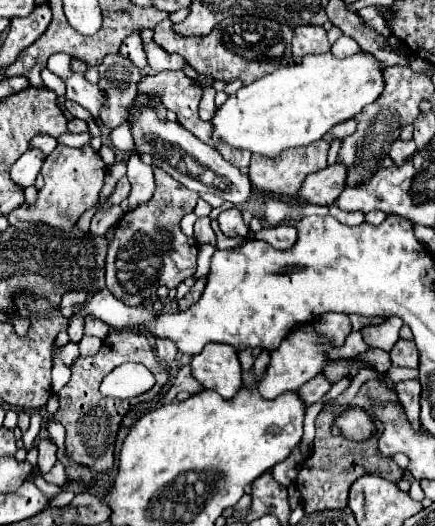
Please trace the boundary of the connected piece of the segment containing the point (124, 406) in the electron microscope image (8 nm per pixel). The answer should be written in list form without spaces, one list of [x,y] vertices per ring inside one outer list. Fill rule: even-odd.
[[[112,330],[104,338],[102,348],[98,350],[96,356],[76,358],[76,362],[72,364],[70,382],[58,392],[60,408],[52,416],[52,420],[60,422],[66,428],[66,454],[78,464],[86,464],[88,468],[98,468],[98,472],[106,474],[108,470],[112,470],[114,468],[114,440],[118,436],[122,418],[136,404],[140,404],[144,400],[152,400],[154,396],[158,396],[160,390],[164,388],[164,384],[168,382],[168,376],[170,376],[170,372],[166,370],[166,366],[160,365],[151,343],[149,344],[145,335],[132,332],[132,330]],[[124,362],[140,363],[150,370],[154,368],[152,370],[154,378],[156,378],[154,388],[148,390],[146,394],[130,398],[130,400],[118,400],[118,398],[102,396],[98,390],[102,378]]]

